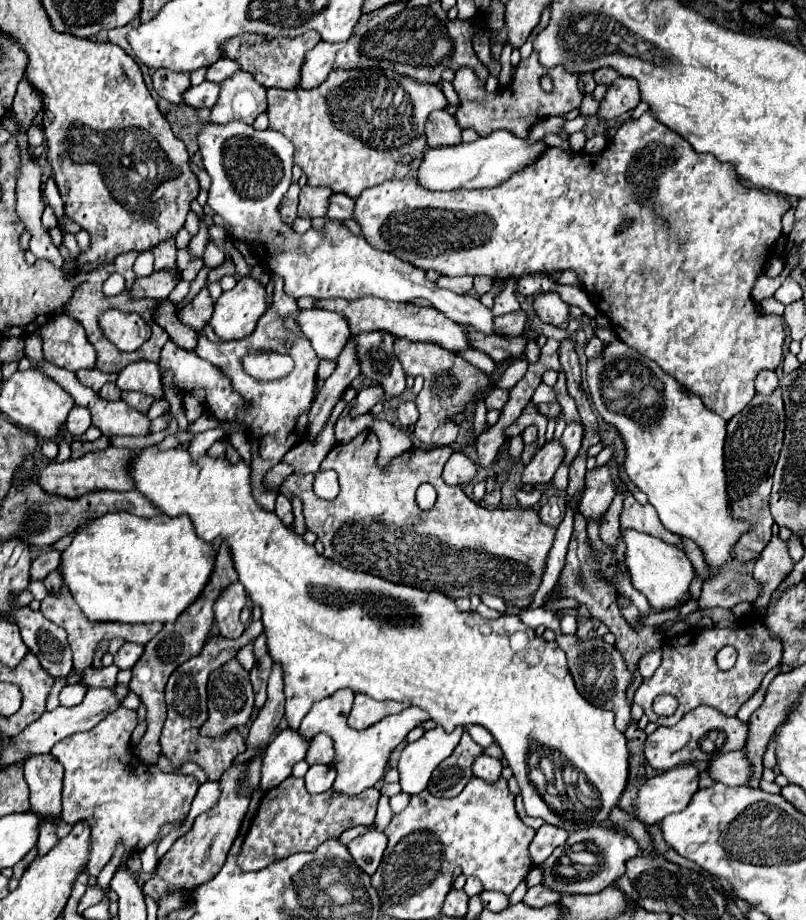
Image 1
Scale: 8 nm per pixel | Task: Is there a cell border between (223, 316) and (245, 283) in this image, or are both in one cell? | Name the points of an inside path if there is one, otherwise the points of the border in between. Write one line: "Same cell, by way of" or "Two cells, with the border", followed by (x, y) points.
Same cell, by way of (251, 294)

